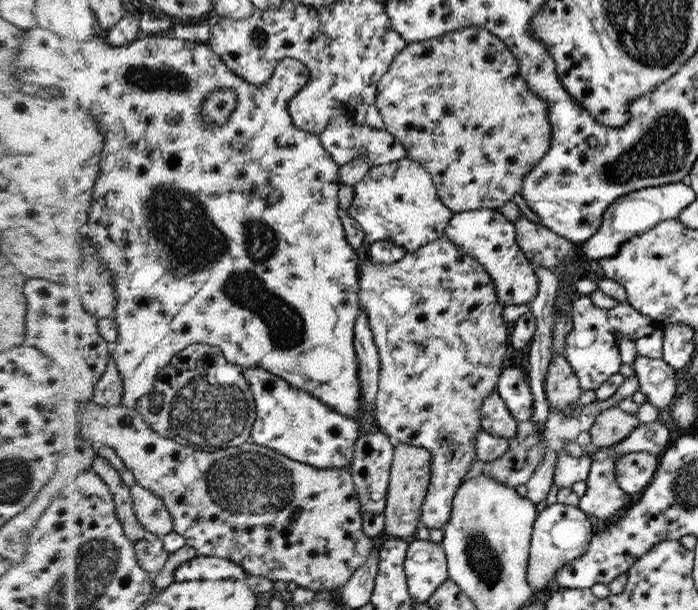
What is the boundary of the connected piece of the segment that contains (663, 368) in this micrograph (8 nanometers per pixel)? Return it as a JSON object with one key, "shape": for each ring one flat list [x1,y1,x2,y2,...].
{"shape":[[642,355,634,359,633,369,639,378,639,390,647,396,647,402,658,408,672,406,680,390,677,384,680,370,672,368,662,359]]}

